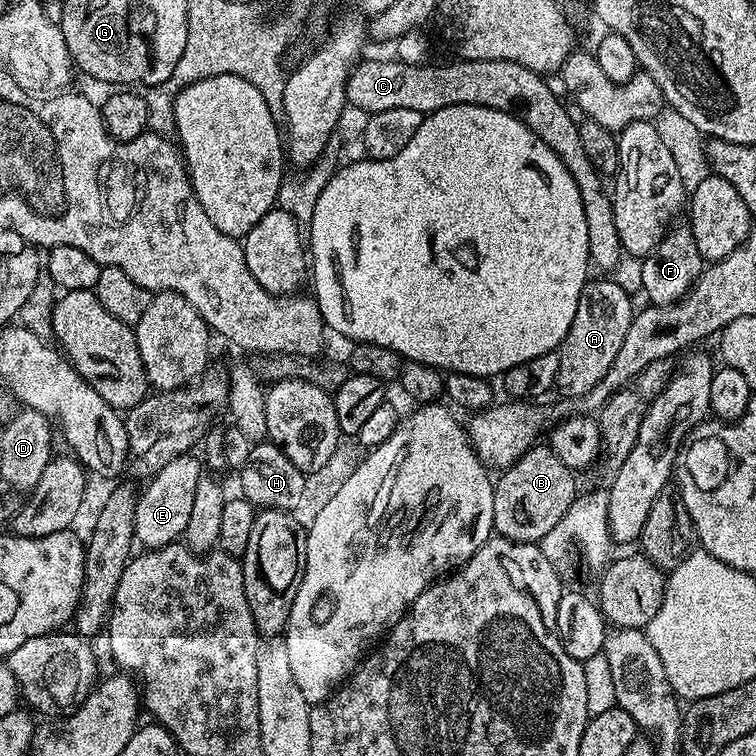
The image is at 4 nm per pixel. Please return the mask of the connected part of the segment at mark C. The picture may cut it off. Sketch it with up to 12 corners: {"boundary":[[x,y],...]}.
{"boundary":[[361,59],[346,100],[363,114],[486,106],[523,120],[570,170],[588,259],[625,255],[612,197],[577,117],[509,60]]}

